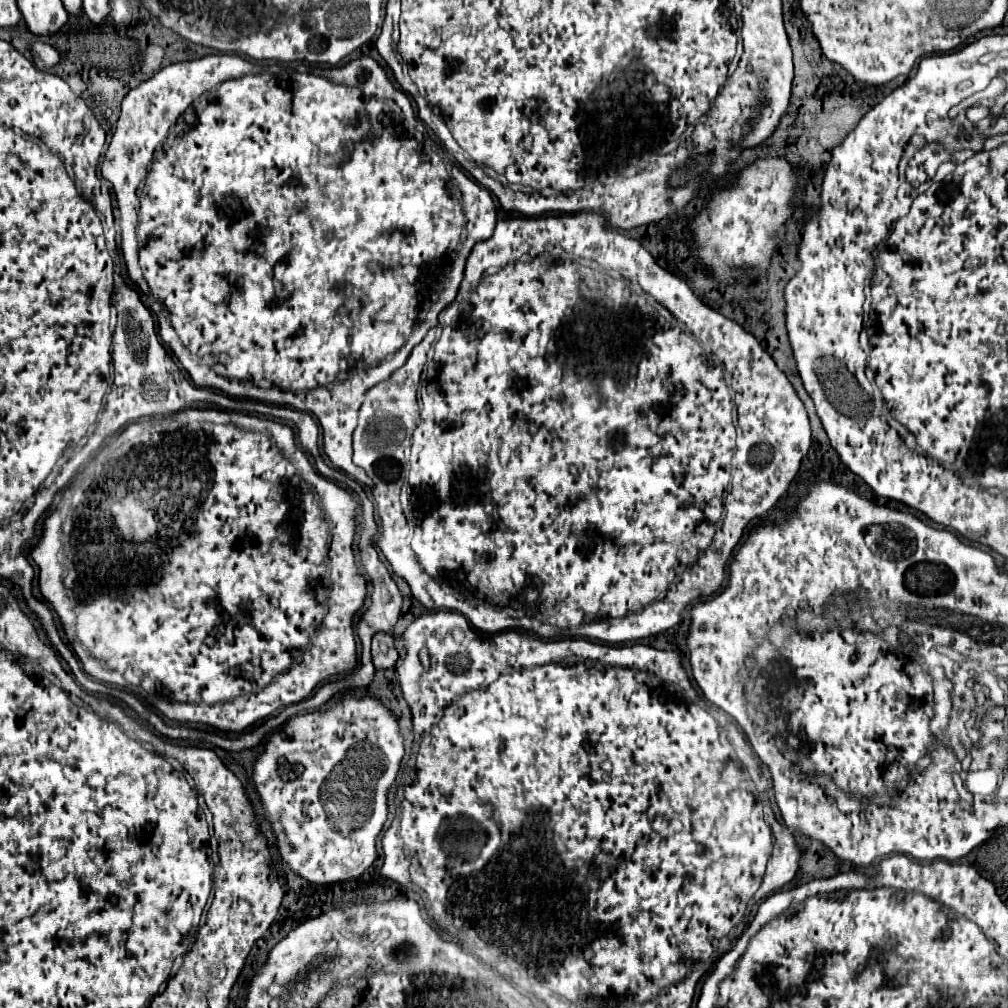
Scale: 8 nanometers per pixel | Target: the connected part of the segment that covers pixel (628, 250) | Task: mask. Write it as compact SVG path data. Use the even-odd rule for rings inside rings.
M574 213L574 215L564 215L564 217L552 217L552 215L544 215L544 217L524 217L524 218L522 218L522 217L510 217L510 218L506 218L506 219L501 219L501 220L498 220L498 221L497 221L497 224L496 224L496 229L494 229L494 235L492 235L492 237L490 237L490 239L488 239L488 241L480 241L480 243L476 243L476 245L474 245L474 247L472 247L472 253L470 253L470 255L468 255L468 259L466 259L466 266L465 266L465 271L464 271L464 281L462 281L462 285L460 285L460 291L458 291L458 297L456 297L456 301L454 301L454 305L452 305L452 307L454 307L454 309L452 309L452 311L456 311L456 315L454 315L454 319L452 319L452 323L450 323L450 325L444 325L444 327L442 327L442 333L440 333L440 337L438 337L438 335L436 335L436 331L430 331L430 333L428 333L428 335L426 335L426 337L424 337L424 339L422 339L422 341L420 341L420 343L418 343L418 345L416 345L416 347L414 347L414 349L412 349L412 353L410 353L410 357L408 357L408 361L406 361L406 363L404 363L404 365L402 365L402 367L400 367L400 369L396 369L396 373L392 373L392 377L388 377L388 381L382 381L382 383L380 383L380 385L374 385L374 387L372 387L372 391L370 391L370 393L368 393L368 395L366 395L366 397L364 397L364 403L362 403L362 407L360 407L360 419L358 419L358 427L356 427L356 431L354 431L354 447L356 447L356 449L354 449L354 451L356 451L356 455L354 455L354 463L356 463L356 465L360 465L360 467L364 467L364 471L366 471L366 475L368 475L368 477L370 477L370 479L372 479L372 481L374 481L374 489L372 489L372 493L374 493L374 499L376 499L376 503L378 503L378 511L380 511L380 513L378 513L378 515L380 515L380 519L382 519L382 525L380 525L380 531L378 531L378 535L376 535L376 545L378 545L378 547L380 547L380 549L382 549L382 553L384 553L384 557L386 557L386 559L388 559L388 561L390 561L390 565L392 565L392 571L394 571L394 573L396 573L396 575L398 575L398 577L402 577L402 579L404 579L404 581L406 581L406 583L408 583L408 585L410 585L410 591L412 591L412 595L414 595L414 597L416 597L416 599L418 599L418 601L420 601L420 603L422 603L422 605L424 605L424 607L426 607L426 609L440 609L440 607L446 607L446 609L450 609L450 611L458 611L458 613L462 613L462 615L464 615L464 617L466 617L466 619L468 619L468 621L470 621L470 623L472 623L472 625L474 625L474 629L478 629L478 631L484 631L484 633L500 633L500 631L512 631L512 629L522 629L522 631L530 631L530 633L536 633L536 635L540 635L540 637L546 637L546 639L554 639L554 637L558 637L558 635L564 635L564 637L582 637L582 639L598 639L598 641L606 641L606 643L622 643L622 641L632 641L632 639L642 639L642 637L650 637L650 635L658 635L658 633L664 633L664 631L668 631L668 629L670 629L670 627L674 627L674 625L678 625L678 623L680 623L680 621L682 621L682 613L684 613L684 609L686 609L686 607L688 607L688 605L690 605L690 603L692 603L692 601L696 601L696 599L702 599L702 597L708 597L708 595L712 595L712 593L716 593L716 591L718 591L718 589L720 589L720 587L722 587L722 583L724 583L724 579L726 579L726 565L728 565L728 559L730 559L730 557L732 557L732 551L734 551L734 547L736 547L736 545L738 545L738 541L740 541L740 537L742 537L742 535L744 535L744 529L746 529L746 527L748 527L748 525L750 525L750 521L754 521L754 519L758 519L758 517L762 517L762 515L764 515L764 513L766 513L766 511L768 511L768 509L772 509L772 507L774 507L774 505L776 505L776 503L778 503L778 499L780 499L780 497L782 497L782 495L784 495L784 493L786 493L786 491L788 491L788 487L790 487L790 483L792 483L792 479L794 479L794 477L796 477L796 473L798 473L798 469L800 469L800 463L802 463L802 459L804 459L804 457L806 457L806 453L808 453L808 449L810 449L810 443L812 443L812 439L810 439L810 421L808 421L808 415L806 415L806 407L804 407L804 403L802 403L802 401L800 401L800 397L798 397L798 395L796 395L796 391L794 391L794 387L792 387L792 383L790 383L790 381L788 381L788 377L786 377L786 375L784 375L784 373L782 373L782 371L780 371L780 369L778 369L778 367L776 367L776 363L774 363L774 359L772 359L772 357L770 357L770 355L768 355L768 353L766 353L766 351L764 351L764 349L762 349L762 347L760 347L760 345L758 345L758 341L756 341L756 339L754 339L754 335L750 335L750 333L746 333L746 331L744 331L744 329L742 329L742 327L740 327L740 325L738 325L738 323L734 323L734 321L730 321L730 319L726 319L726 317L724 317L724 315L720 315L720 313L718 313L718 311L712 311L712 309L710 309L710 307L706 307L706 305L704 305L704 303L702 303L702 301L700 301L700 299L698 299L698 297L696 297L696 295L694 295L694 293L692 293L692 291L690 291L690 289L688 289L688 285L686 285L686 283L684 283L684 281L680 281L680 278L679 278L679 277L676 277L676 275L672 275L672 273L668 273L668 271L664 271L664 269L662 269L662 267L660 267L660 265L658 265L658 263L656 263L656 261L654 261L654 257L652 257L652 255L650 255L650 253L648 253L648 251L646 251L646 249L644 249L644 247L642 247L642 245L640 245L640 243L638 243L638 241L636 241L636 239L630 239L630 237L626 237L626 235L622 235L622 233L616 233L616 229L610 229L610 225L608 225L608 223L606 223L606 219L604 219L604 215L598 215L598 213ZM431 347L432 347L432 349L434 349L434 353L432 353L432 357L430 357L430 359L428 359L428 361L426 361L426 353L428 353L428 350L430 350L430 349L431 349ZM730 389L734 389L734 393L736 393L736 395L734 395L734 397L736 397L736 405L738 405L738 425L740 425L740 433L736 433L736 429L734 429L734 425L732 425L732 395L730 395ZM724 517L730 517L730 519L728 519L728 521L732 521L732 523L734 523L734 525L732 525L732 529L734 529L734 531L722 531L722 523L724 523Z

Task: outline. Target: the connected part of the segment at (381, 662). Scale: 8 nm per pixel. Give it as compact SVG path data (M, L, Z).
M378 633L372 639L372 661L376 669L390 669L398 661L398 651L390 633Z

